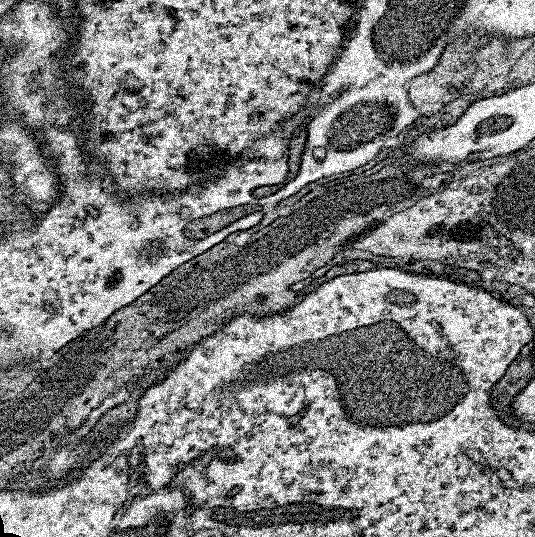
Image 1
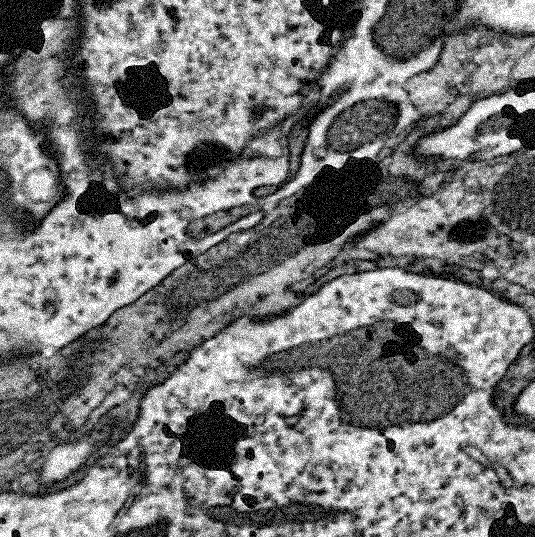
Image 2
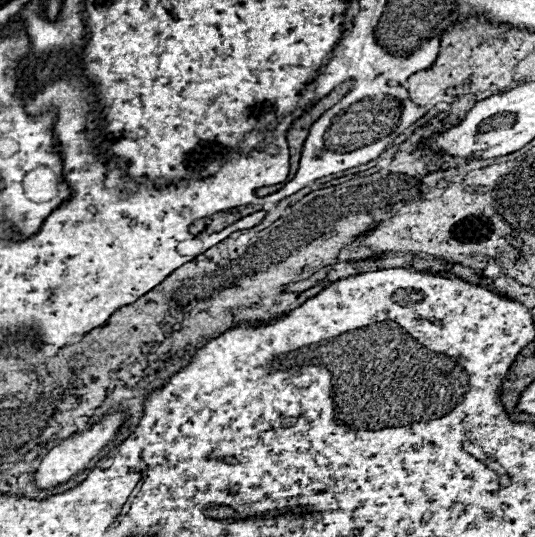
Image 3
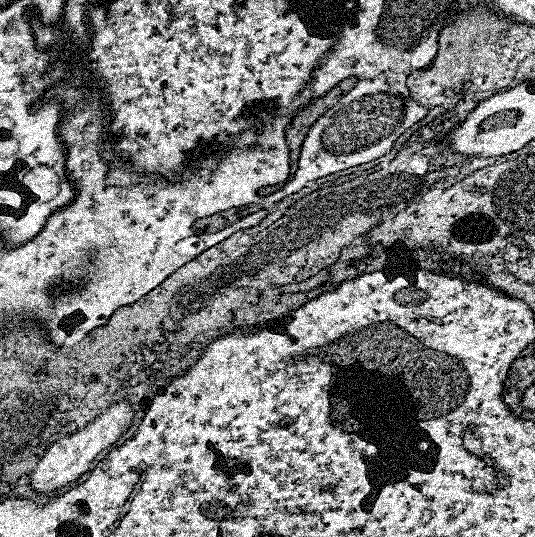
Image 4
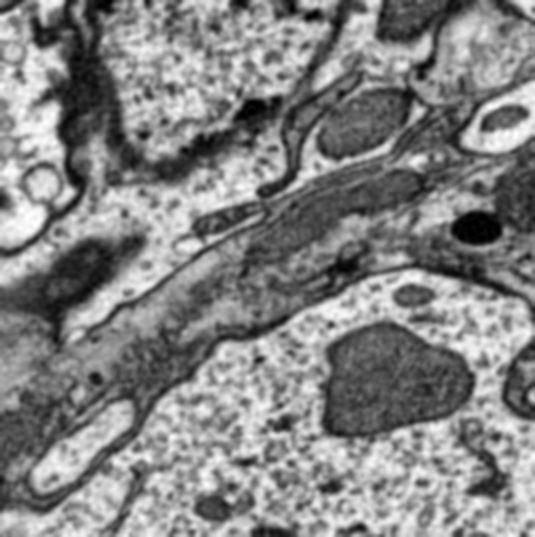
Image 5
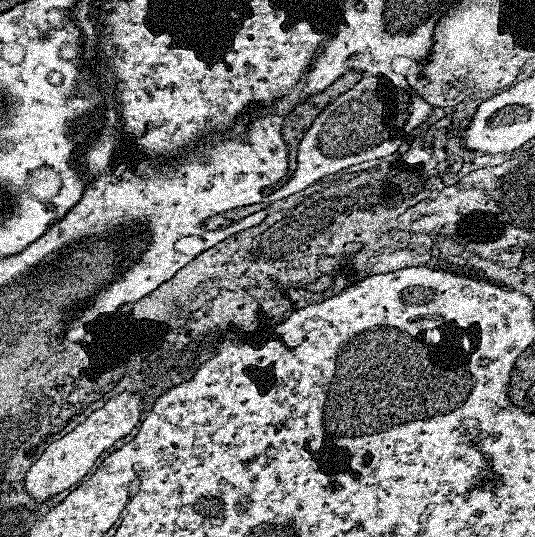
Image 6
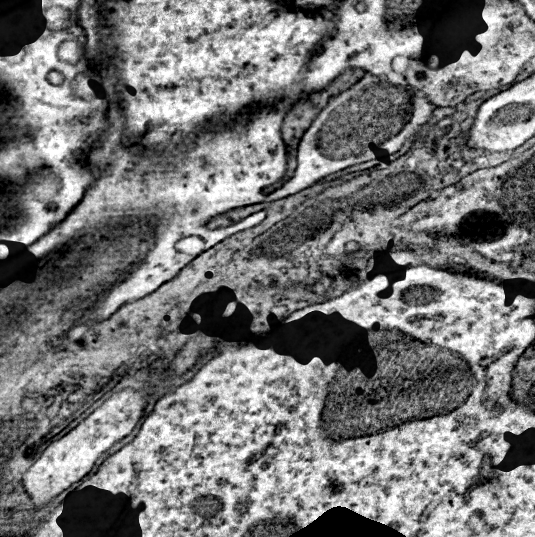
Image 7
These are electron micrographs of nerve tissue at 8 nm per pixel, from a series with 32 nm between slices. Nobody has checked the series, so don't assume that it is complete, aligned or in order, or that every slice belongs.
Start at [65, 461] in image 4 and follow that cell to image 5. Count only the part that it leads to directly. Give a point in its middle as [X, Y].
[67, 461]

